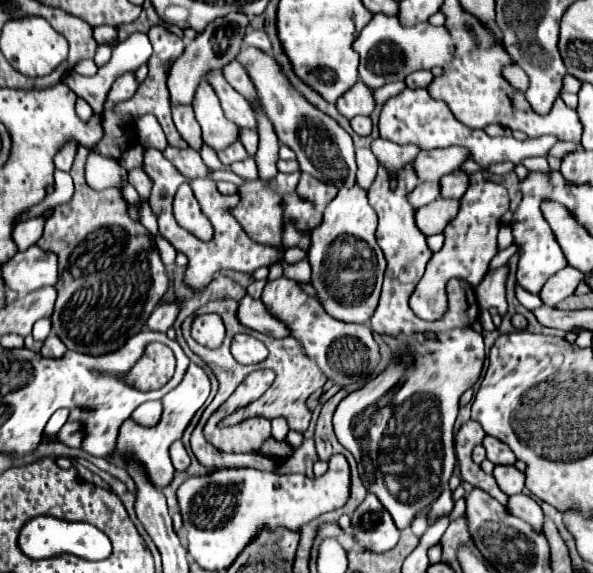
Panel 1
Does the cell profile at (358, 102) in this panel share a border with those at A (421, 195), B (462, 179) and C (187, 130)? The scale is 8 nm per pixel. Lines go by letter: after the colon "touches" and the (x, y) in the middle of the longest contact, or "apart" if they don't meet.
A: apart
B: apart
C: apart

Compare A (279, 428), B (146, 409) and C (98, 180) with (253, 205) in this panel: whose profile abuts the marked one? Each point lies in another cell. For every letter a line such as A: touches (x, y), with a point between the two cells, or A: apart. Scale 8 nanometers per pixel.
A: apart
B: apart
C: apart

